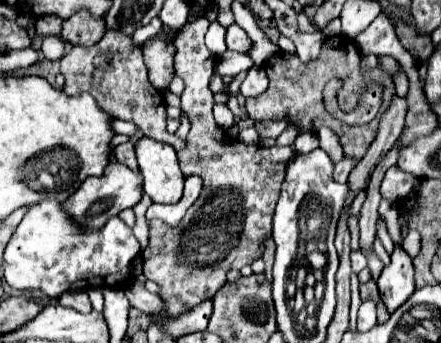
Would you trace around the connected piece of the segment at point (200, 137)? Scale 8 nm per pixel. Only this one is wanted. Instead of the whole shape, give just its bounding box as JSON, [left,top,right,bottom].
[145,17,291,317]

